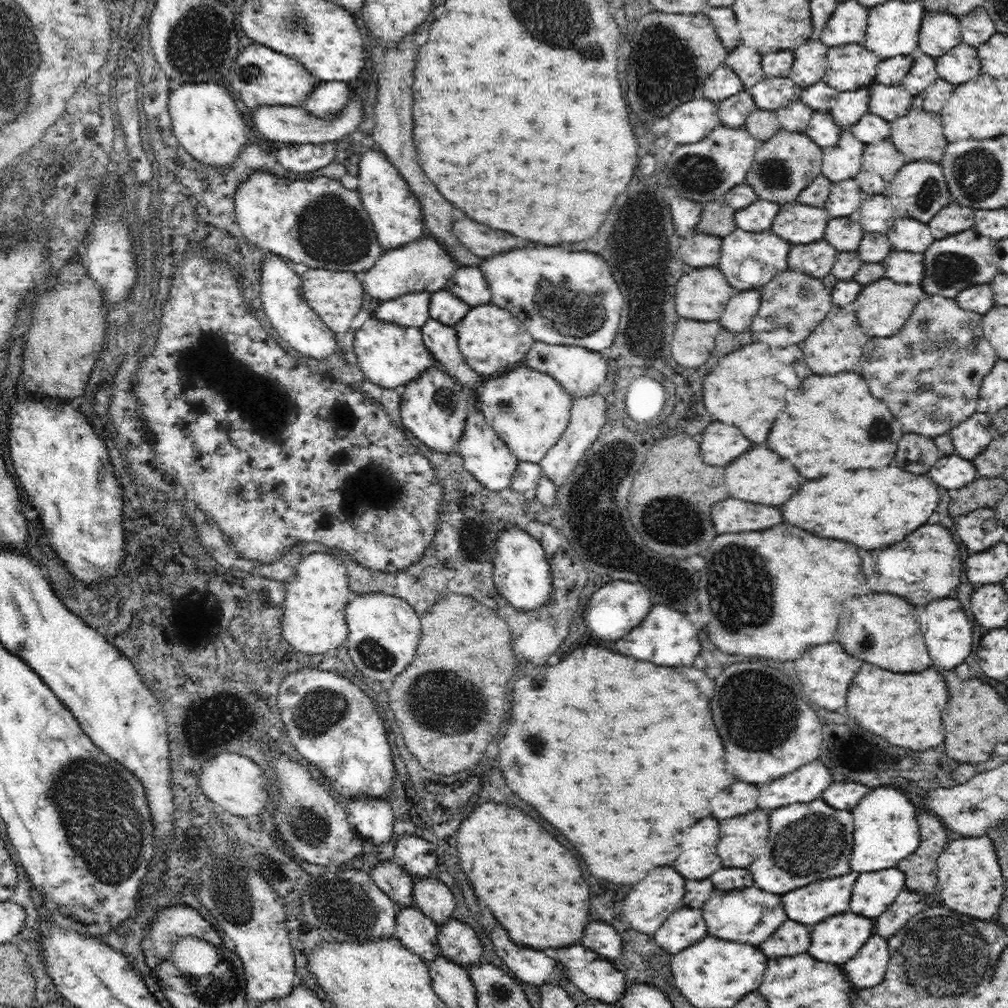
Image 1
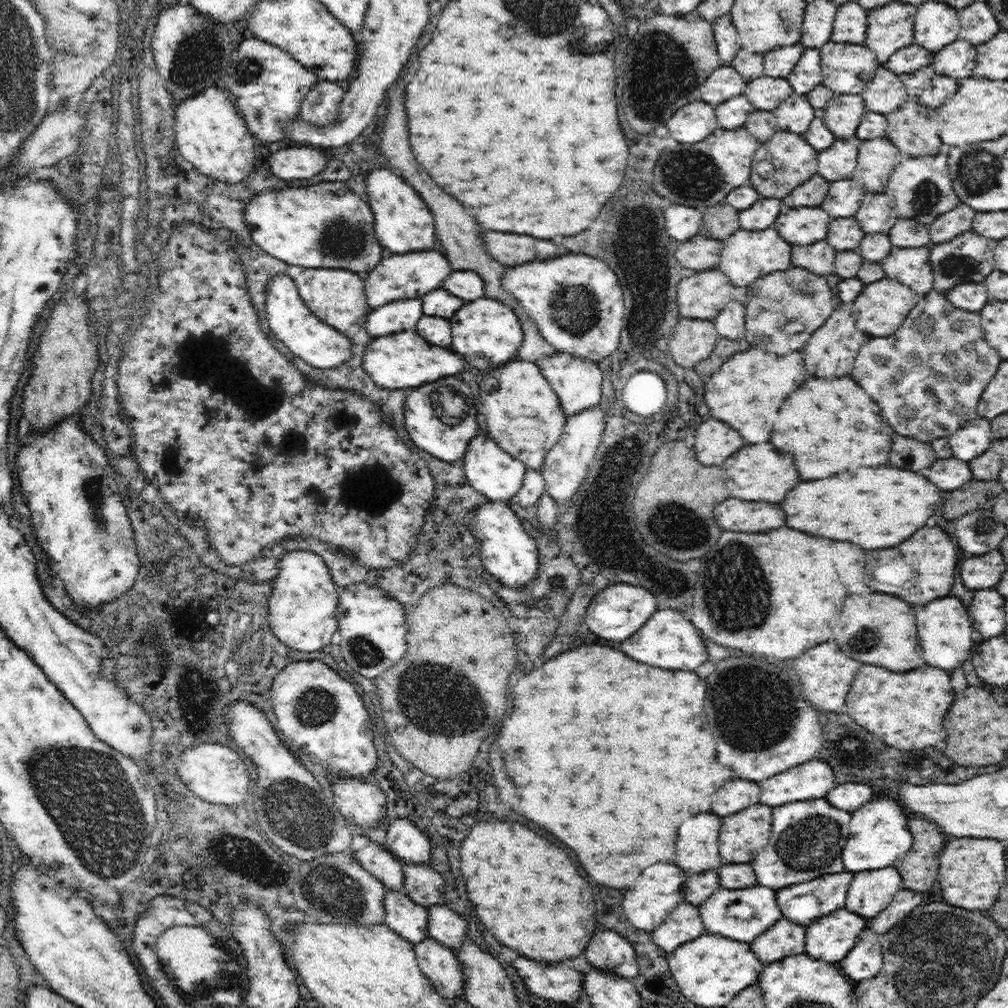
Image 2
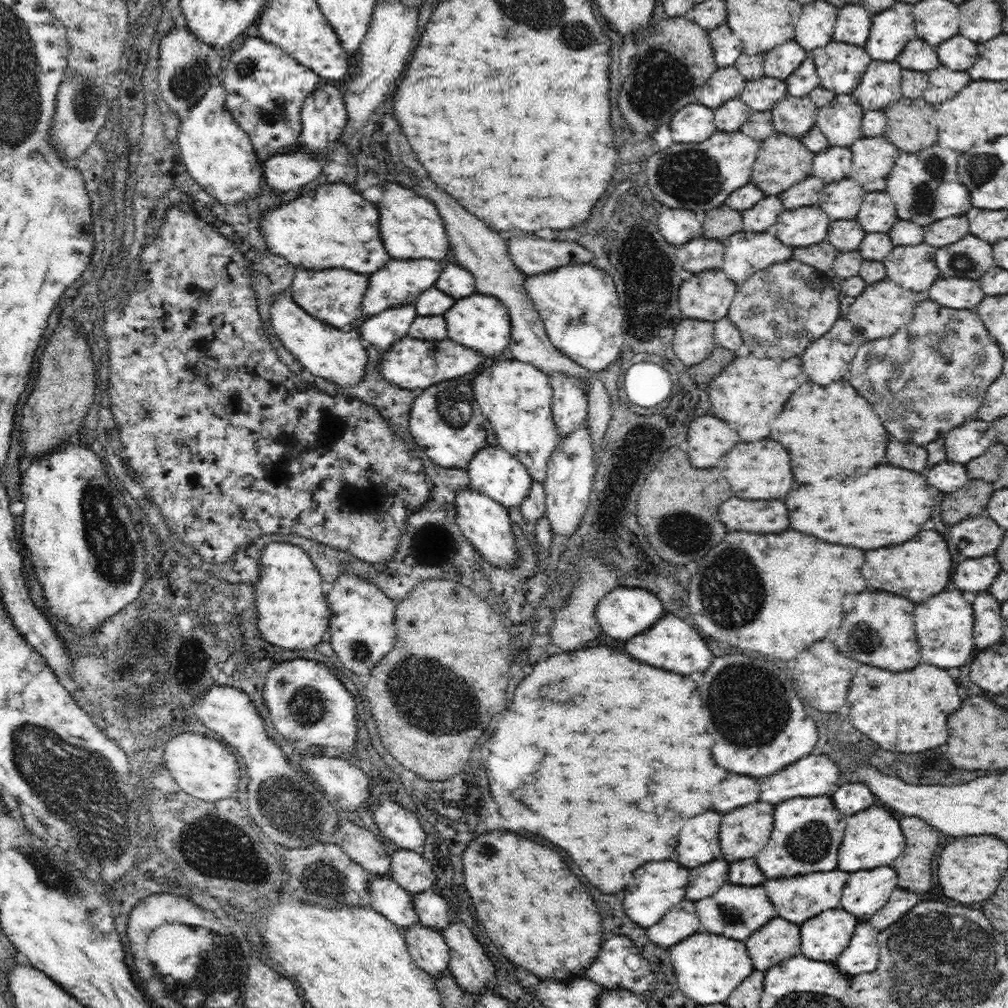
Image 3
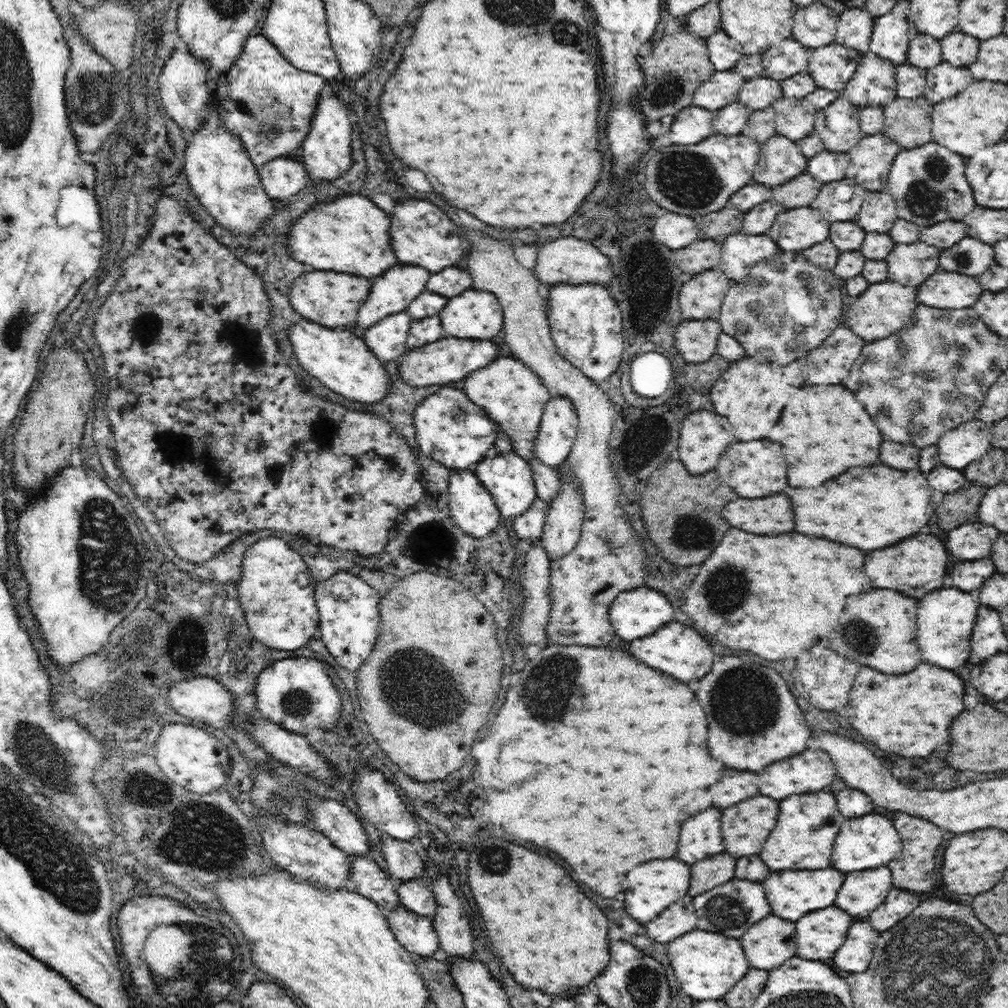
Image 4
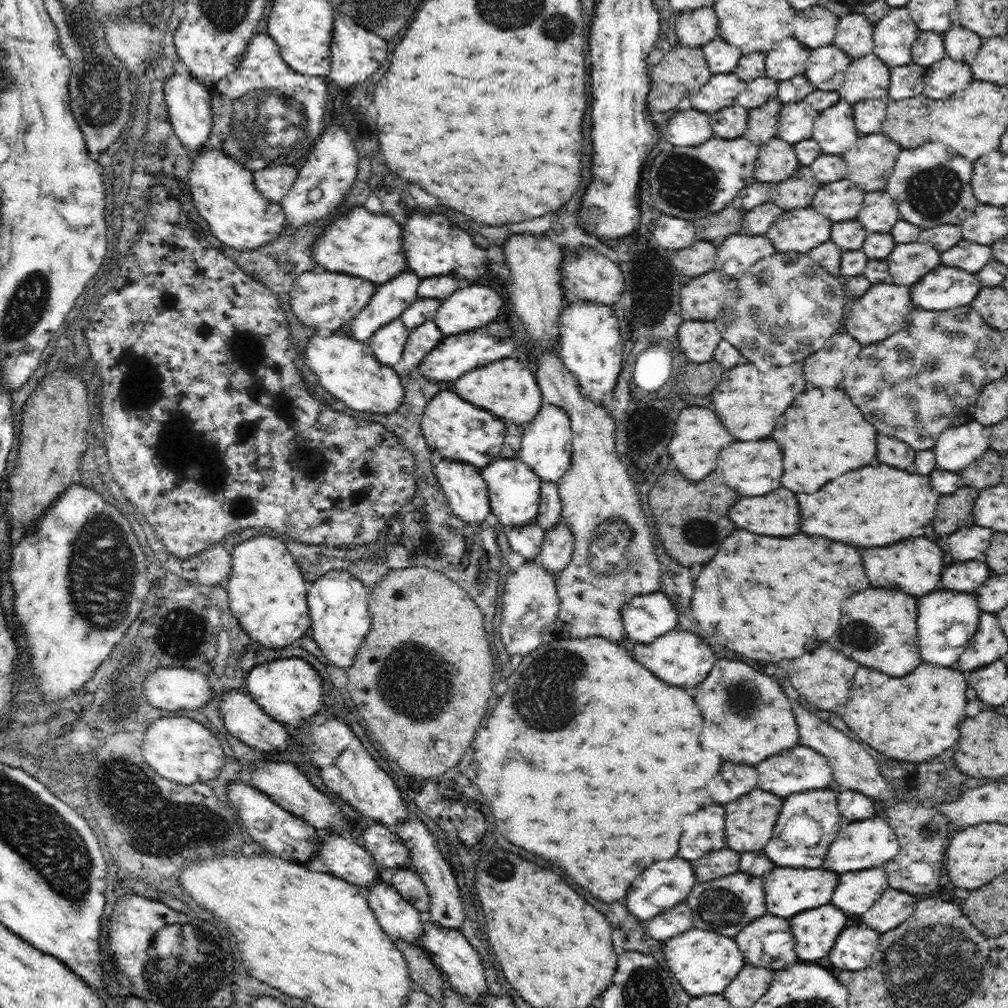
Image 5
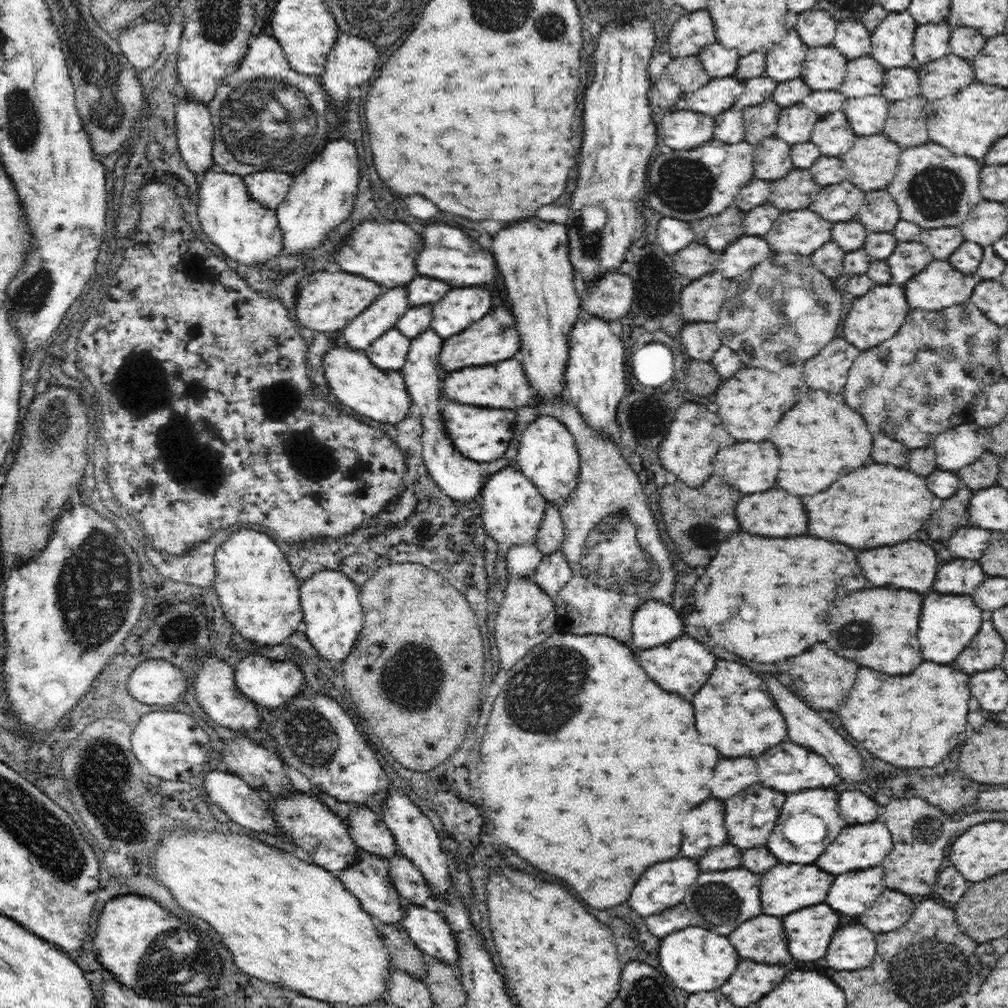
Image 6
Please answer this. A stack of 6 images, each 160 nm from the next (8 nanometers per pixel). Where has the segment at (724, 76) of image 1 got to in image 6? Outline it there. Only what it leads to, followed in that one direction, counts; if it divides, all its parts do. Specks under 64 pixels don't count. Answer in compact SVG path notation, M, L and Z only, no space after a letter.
M735 76L711 78L708 84L689 93L681 105L690 111L715 116L732 107L744 87L744 81Z

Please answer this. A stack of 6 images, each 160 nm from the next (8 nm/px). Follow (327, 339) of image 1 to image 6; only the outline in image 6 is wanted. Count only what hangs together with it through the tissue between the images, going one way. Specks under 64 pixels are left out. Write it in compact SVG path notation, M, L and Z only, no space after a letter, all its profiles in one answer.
M331 345L323 357L324 377L332 393L338 400L356 412L370 416L378 422L396 424L402 422L411 407L411 397L408 394L401 371L382 370L378 368L362 350Z

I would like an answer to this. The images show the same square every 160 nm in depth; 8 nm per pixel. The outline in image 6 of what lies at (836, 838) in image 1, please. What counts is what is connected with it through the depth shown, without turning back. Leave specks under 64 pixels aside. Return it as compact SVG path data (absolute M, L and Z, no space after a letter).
M835 787L804 789L804 792L788 794L780 820L766 844L768 850L780 862L812 864L842 830L838 798L839 789Z

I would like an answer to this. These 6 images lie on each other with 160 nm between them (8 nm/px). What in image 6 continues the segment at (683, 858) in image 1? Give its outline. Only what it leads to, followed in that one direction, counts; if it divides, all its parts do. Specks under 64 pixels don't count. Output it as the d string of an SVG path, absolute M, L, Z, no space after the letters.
M704 800L682 822L682 854L688 858L704 856L710 848L722 846L726 838L724 830L724 802Z

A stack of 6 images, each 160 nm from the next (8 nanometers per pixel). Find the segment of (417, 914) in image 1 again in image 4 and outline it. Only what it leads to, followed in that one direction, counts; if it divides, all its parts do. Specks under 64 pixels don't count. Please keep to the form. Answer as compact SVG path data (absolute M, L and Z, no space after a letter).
M350 856L349 859L349 880L353 890L388 911L400 905L397 882L388 877L371 857Z

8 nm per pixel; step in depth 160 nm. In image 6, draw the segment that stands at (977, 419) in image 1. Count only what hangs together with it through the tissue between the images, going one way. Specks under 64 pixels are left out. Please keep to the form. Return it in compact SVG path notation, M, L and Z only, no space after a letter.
M972 419L942 431L932 444L937 468L956 472L959 468L976 462L987 451L986 442L985 427Z

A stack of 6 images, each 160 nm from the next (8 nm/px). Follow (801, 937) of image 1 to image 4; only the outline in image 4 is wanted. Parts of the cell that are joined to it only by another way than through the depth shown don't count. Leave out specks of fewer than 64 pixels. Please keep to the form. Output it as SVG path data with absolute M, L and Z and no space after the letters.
M768 916L760 920L760 924L754 924L744 936L742 936L742 946L746 952L746 958L750 960L752 968L760 970L774 970L780 964L796 954L796 928L790 920L782 920L778 916Z

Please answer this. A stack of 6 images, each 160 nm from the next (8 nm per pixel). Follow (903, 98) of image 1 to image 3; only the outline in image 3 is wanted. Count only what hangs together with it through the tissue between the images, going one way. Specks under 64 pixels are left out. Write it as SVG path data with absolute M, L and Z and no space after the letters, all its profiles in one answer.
M873 61L862 75L860 84L851 92L863 110L884 111L893 102L903 97L901 91L902 68L896 61Z

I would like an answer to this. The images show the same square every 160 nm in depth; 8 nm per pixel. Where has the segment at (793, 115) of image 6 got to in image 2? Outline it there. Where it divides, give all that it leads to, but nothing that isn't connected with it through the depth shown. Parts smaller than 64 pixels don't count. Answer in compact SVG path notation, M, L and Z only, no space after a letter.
M793 93L774 110L774 116L779 129L804 134L816 115L813 106L806 95Z

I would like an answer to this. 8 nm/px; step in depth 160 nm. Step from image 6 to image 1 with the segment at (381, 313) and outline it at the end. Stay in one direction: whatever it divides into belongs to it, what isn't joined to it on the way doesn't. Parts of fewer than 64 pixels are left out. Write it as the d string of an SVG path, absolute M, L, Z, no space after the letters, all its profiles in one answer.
M423 237L398 248L384 250L374 268L366 272L364 288L372 298L378 298L380 302L412 292L435 293L445 288L446 282L454 276L454 270L456 264L451 253L436 239Z

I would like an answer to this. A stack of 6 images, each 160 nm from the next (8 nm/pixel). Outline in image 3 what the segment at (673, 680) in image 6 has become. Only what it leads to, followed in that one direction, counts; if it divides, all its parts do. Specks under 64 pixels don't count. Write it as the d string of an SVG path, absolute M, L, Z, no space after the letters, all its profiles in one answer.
M664 614L648 632L642 632L640 636L628 640L626 650L630 652L632 658L638 658L656 668L674 670L678 674L704 672L712 664L712 652L708 650L702 636L692 626L688 626L682 618L678 618L674 614Z

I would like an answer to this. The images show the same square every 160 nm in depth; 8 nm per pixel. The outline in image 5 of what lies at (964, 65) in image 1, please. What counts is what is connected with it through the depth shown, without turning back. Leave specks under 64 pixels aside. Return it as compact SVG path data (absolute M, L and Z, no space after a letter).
M954 24L942 36L948 57L968 65L972 64L979 53L982 42L981 37L976 32L964 28L960 24Z

